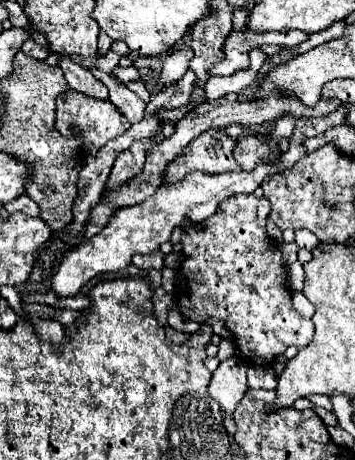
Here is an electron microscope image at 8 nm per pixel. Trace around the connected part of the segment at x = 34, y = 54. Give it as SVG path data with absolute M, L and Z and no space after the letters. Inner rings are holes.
M29 40L29 44L23 42L21 52L27 54L27 56L31 56L31 58L39 58L39 60L45 60L45 58L47 58L47 52L45 52L37 42L33 42L33 40Z

